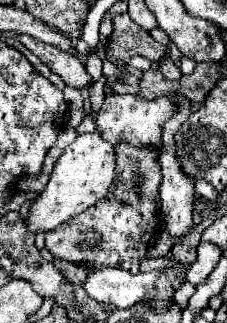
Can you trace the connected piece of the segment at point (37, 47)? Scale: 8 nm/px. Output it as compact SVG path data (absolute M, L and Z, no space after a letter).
M18 33L16 39L28 51L32 51L44 65L48 65L56 75L60 75L66 85L82 89L84 85L90 83L90 75L84 69L84 61L76 59L74 55L70 55L54 45L48 45L40 39L34 39L32 35L26 35L26 33Z

